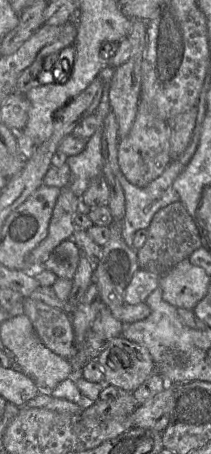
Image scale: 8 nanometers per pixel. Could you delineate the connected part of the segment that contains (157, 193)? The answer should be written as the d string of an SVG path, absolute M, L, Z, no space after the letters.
M180 156L178 157L177 160L171 159L170 163L166 167L166 169L164 170L162 175L159 176L158 178L156 178L155 180L153 180L151 183L149 183L145 187L138 187L138 186L134 185L133 183L129 182L125 178L125 176L122 174L122 172L120 172L120 174L113 173L115 179L121 185L121 187L124 191L124 195L125 195L125 215L124 215L123 221L122 221L122 236L129 246L131 246L131 244L132 244L132 239L133 239L133 235L135 232L137 232L138 230L147 230L148 229L148 227L152 221L152 218L157 211L159 211L160 209L162 209L172 203L179 201L179 195L173 188L173 183L174 183L175 179L184 170L184 166L180 163L180 161L178 161L179 158L180 158Z

